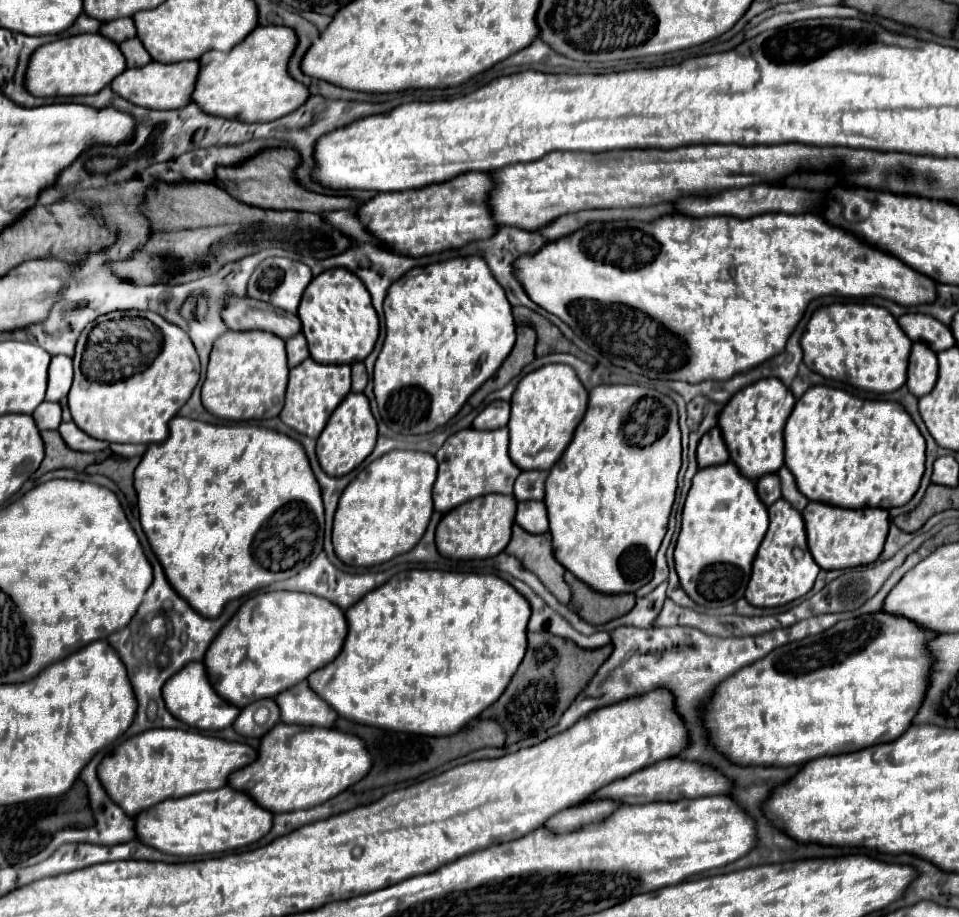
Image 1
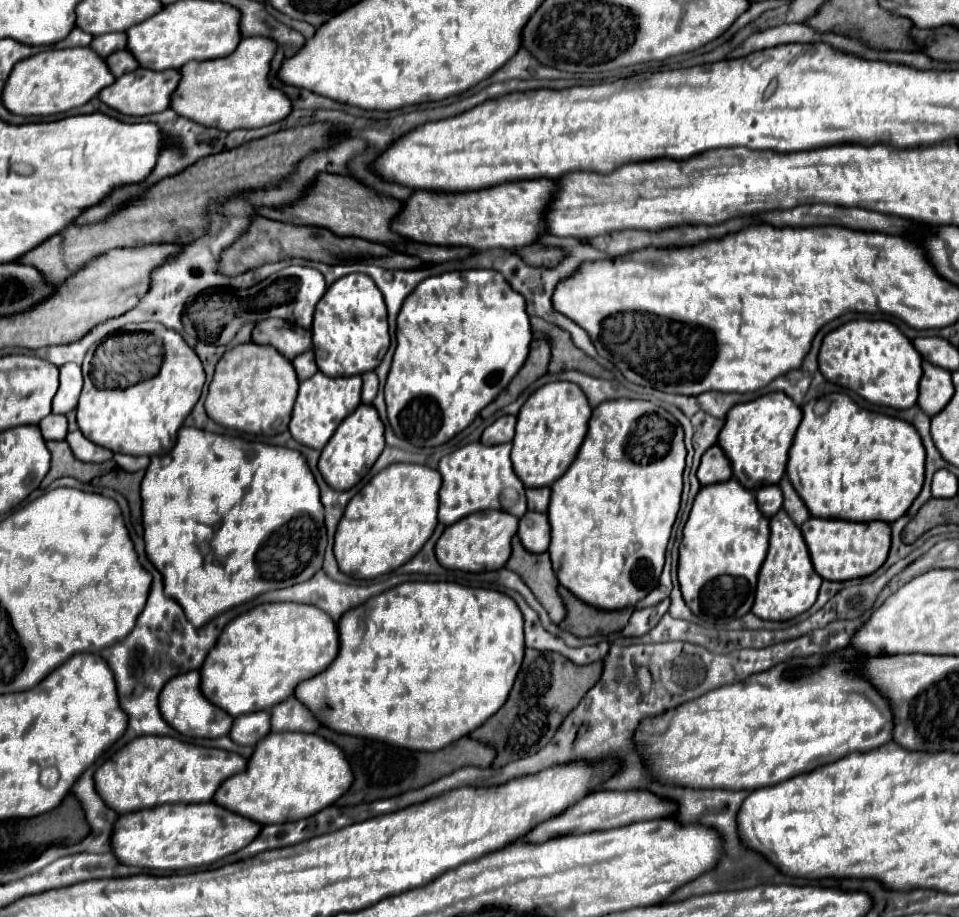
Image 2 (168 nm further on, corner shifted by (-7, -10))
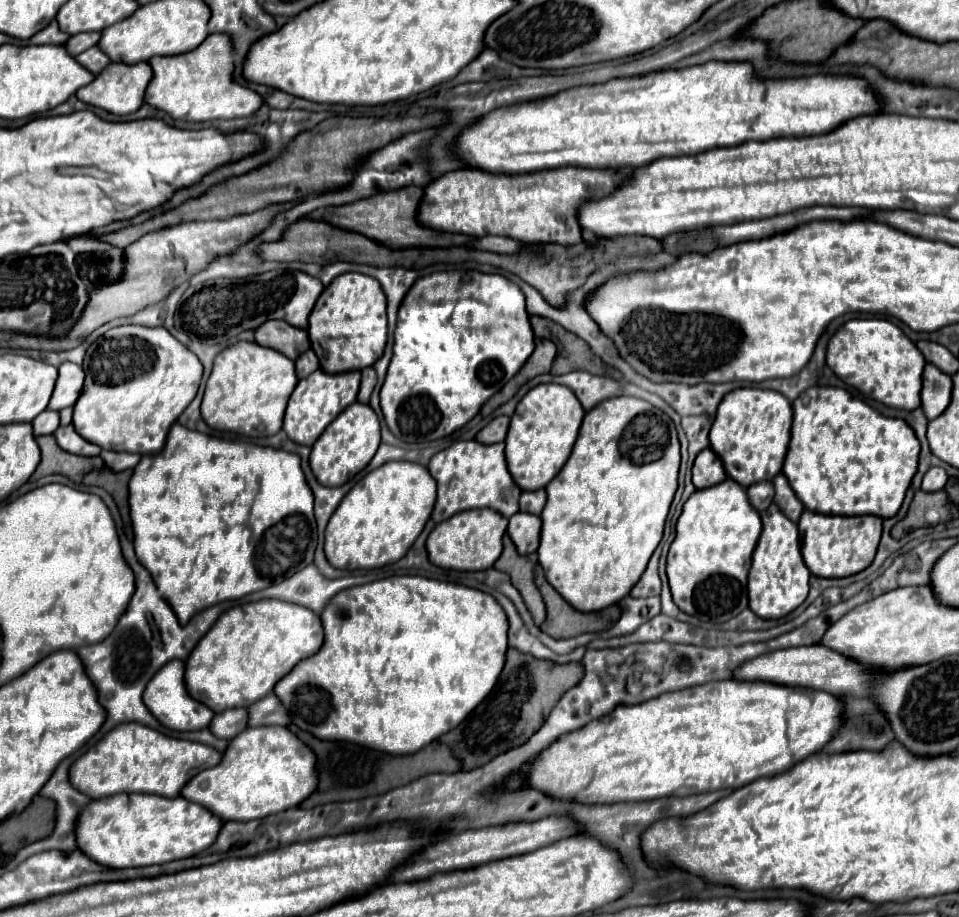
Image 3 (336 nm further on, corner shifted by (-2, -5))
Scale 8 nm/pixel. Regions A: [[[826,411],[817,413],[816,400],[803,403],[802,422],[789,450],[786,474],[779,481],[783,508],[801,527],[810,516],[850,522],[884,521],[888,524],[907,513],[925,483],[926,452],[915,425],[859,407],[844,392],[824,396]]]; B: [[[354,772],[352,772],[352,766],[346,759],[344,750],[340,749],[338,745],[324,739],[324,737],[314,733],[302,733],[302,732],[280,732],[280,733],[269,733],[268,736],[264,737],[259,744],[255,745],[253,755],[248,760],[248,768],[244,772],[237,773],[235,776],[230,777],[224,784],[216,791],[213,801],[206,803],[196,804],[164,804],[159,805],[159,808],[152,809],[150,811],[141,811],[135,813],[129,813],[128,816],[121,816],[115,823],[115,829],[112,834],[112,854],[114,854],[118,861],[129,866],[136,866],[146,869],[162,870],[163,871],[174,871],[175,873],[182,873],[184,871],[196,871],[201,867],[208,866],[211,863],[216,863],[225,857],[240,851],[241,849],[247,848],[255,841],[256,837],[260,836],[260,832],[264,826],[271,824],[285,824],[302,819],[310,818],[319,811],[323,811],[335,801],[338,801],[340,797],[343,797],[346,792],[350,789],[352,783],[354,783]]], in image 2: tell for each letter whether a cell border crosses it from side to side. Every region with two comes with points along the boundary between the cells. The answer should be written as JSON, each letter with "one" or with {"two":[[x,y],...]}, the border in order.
{"A":{"two":[[786,473],[793,489],[811,515]]},"B":{"two":[[213,802],[217,802],[229,810],[248,816],[265,825]]}}

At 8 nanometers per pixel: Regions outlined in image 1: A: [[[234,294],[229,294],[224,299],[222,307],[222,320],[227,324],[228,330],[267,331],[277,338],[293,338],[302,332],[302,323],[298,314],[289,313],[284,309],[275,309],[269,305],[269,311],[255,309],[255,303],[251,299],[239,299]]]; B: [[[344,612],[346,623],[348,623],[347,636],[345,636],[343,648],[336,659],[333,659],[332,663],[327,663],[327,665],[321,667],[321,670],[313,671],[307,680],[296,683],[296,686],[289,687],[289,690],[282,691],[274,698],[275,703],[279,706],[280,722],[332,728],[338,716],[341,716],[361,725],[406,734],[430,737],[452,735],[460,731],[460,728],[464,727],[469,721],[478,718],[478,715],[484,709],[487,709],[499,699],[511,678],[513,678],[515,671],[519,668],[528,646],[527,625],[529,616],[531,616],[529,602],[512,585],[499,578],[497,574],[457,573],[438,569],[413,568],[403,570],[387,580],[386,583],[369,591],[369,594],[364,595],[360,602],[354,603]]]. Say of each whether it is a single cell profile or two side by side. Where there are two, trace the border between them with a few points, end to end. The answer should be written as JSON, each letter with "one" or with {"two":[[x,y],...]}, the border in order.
{"A":"one","B":{"two":[[307,680],[306,682],[336,712],[337,716]]}}

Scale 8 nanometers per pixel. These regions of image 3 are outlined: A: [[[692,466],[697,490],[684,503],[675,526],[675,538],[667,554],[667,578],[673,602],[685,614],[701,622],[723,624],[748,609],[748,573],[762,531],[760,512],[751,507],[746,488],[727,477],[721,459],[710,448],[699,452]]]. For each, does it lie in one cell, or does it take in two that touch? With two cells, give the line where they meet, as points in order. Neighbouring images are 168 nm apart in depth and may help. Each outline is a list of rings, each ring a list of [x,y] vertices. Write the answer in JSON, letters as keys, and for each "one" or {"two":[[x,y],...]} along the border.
{"A":{"two":[[727,478],[715,485],[697,490]]}}

